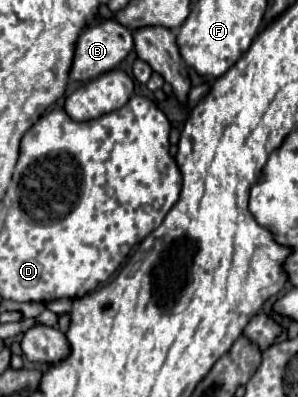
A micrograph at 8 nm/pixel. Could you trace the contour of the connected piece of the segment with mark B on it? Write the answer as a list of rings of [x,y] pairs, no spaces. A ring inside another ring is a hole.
[[[103,20],[95,26],[89,26],[83,30],[83,34],[77,40],[77,48],[75,48],[75,60],[73,60],[73,68],[71,68],[71,78],[73,80],[93,80],[95,76],[113,70],[117,64],[121,64],[125,60],[125,56],[133,50],[133,36],[131,30],[115,20]]]

